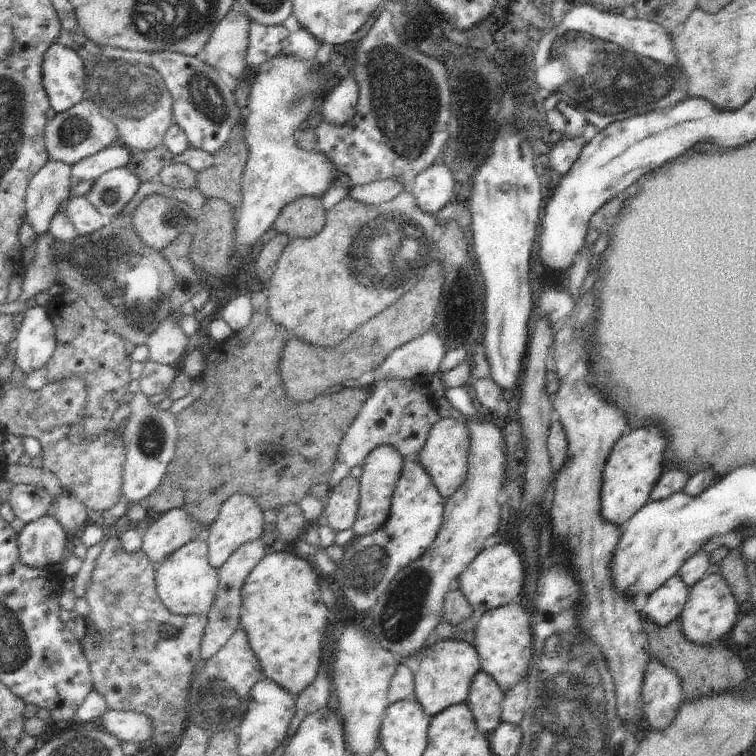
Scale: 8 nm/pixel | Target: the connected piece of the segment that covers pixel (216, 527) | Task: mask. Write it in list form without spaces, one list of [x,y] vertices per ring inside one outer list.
[[[236,493],[230,496],[216,517],[207,528],[204,538],[207,541],[209,563],[219,569],[240,546],[247,542],[254,542],[262,536],[264,526],[264,512],[253,496],[246,493]]]

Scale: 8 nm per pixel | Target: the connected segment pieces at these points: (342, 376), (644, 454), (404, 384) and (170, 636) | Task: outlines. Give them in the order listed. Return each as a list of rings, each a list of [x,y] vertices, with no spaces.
[[[438,260],[432,262],[418,284],[412,286],[412,290],[408,290],[392,306],[370,318],[334,348],[315,347],[291,335],[280,361],[280,374],[286,396],[299,403],[312,400],[325,394],[326,390],[334,385],[360,378],[365,372],[375,371],[399,346],[426,334],[432,328],[437,315],[444,276],[443,265]]]
[[[656,426],[628,431],[616,441],[602,472],[600,516],[604,522],[620,526],[648,503],[655,484],[664,473],[666,444],[665,430]]]
[[[422,379],[382,380],[371,385],[362,410],[339,444],[334,470],[327,483],[330,491],[349,476],[354,466],[361,465],[366,456],[382,444],[394,446],[404,458],[412,454],[418,456],[432,426],[441,419],[436,404],[432,399],[426,398],[428,392],[424,386]]]
[[[108,534],[102,545],[85,596],[90,613],[85,618],[86,631],[80,641],[89,663],[93,688],[104,696],[108,709],[146,714],[152,720],[152,741],[158,746],[170,746],[189,724],[187,697],[194,675],[202,664],[200,646],[209,619],[207,614],[176,615],[164,606],[155,586],[157,566],[142,548],[135,552],[124,551],[120,536],[112,534]]]

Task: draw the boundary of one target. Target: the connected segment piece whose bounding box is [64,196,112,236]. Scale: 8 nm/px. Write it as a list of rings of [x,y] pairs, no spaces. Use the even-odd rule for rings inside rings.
[[[71,196],[64,214],[72,222],[74,229],[80,236],[93,234],[107,226],[112,220],[112,218],[98,212],[86,196]]]

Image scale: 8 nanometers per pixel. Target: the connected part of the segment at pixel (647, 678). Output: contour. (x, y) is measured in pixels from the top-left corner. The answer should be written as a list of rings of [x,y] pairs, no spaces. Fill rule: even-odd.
[[[655,658],[646,668],[641,694],[644,718],[658,730],[664,730],[672,722],[685,698],[676,672]]]

